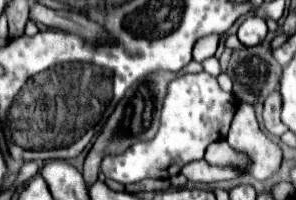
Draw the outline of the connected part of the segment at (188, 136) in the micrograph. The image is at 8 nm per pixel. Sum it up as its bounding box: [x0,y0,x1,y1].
[101,74,237,184]

